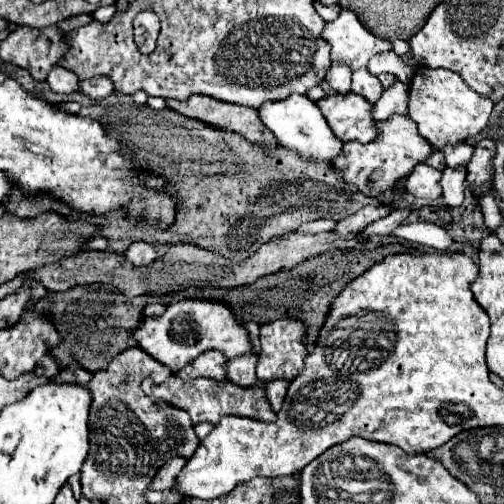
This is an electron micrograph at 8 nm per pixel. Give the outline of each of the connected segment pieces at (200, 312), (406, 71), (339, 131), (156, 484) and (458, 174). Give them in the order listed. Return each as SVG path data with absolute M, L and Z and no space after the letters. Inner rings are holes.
M182 299L170 305L160 317L148 317L136 331L136 341L146 353L168 365L172 371L184 367L204 351L220 351L226 359L254 355L248 331L236 313L232 313L232 307L208 299Z
M394 51L378 53L378 55L374 55L374 57L368 61L368 71L370 71L372 75L380 75L380 73L388 71L388 73L398 75L402 81L410 81L410 75L412 75L412 71L416 71L416 67L418 67L418 63L414 63L414 61L412 61L410 65L400 63L400 61L398 61L398 55L396 55Z
M346 93L346 95L330 95L318 101L330 129L340 137L344 143L346 141L362 141L368 143L376 139L378 129L376 121L372 117L374 103L366 101L364 97L356 93Z
M172 457L168 463L164 463L158 469L158 473L152 477L150 489L170 489L172 481L176 479L176 473L180 473L184 463L186 463L186 459L182 459L182 457Z
M448 167L442 175L446 179L446 197L444 205L448 207L460 207L464 201L464 181L466 181L466 169L452 169Z

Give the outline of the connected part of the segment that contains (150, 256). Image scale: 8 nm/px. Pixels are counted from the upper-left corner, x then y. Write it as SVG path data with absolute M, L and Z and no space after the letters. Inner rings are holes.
M134 241L134 243L128 247L126 257L128 257L128 261L132 261L134 265L148 265L148 263L152 263L158 255L156 255L156 251L154 251L154 247L152 247L150 243L146 243L146 241Z

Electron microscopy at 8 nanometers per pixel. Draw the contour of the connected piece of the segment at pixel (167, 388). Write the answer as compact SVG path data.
M150 377L142 381L144 393L152 399L168 401L170 405L178 405L180 409L186 409L194 421L194 425L202 421L218 423L226 415L240 415L240 417L252 417L260 421L276 421L276 413L270 407L270 401L266 397L266 383L258 383L254 387L240 387L232 381L214 381L208 377L196 377L192 381L180 381L178 377L168 377L164 383L154 383Z

